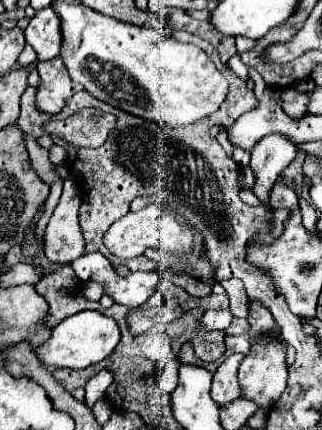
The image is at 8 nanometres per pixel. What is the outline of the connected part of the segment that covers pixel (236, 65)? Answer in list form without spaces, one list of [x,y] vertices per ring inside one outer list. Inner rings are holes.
[[[235,54],[235,56],[229,60],[229,64],[227,64],[227,66],[229,66],[229,68],[231,68],[231,70],[233,70],[233,72],[235,72],[235,74],[241,78],[241,80],[245,80],[245,82],[249,80],[249,74],[247,74],[247,66],[241,62],[239,54]]]

